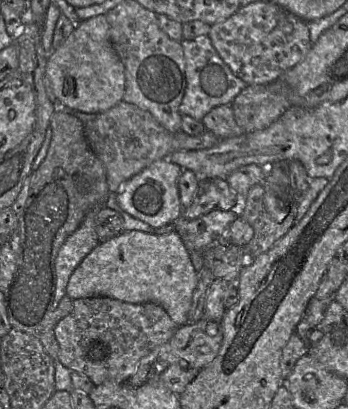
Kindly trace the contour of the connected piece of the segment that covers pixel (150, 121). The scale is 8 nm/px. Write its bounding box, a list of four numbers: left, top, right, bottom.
[84,100,221,193]

